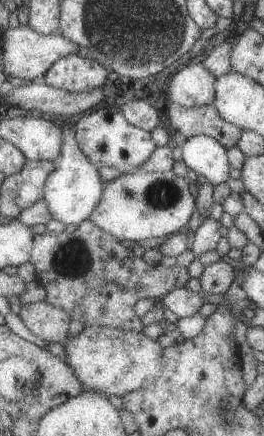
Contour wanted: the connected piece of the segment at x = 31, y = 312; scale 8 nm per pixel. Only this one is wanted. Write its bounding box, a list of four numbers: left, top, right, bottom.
[19,301,72,345]

